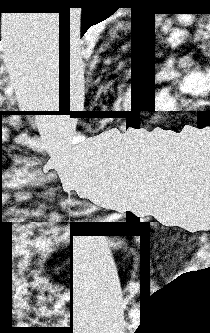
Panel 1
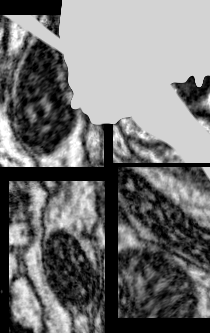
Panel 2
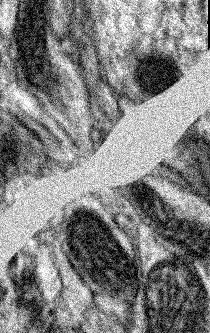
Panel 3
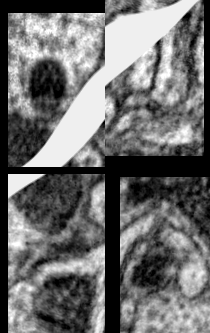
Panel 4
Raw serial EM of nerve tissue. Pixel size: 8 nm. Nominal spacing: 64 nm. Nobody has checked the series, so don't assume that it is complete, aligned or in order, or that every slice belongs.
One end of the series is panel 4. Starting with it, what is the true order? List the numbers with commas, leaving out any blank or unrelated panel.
4, 1, 3, 2

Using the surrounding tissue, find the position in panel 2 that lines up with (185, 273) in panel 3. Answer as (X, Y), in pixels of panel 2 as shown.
(160, 265)

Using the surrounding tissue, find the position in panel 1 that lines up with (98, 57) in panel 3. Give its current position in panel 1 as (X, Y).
(42, 217)

